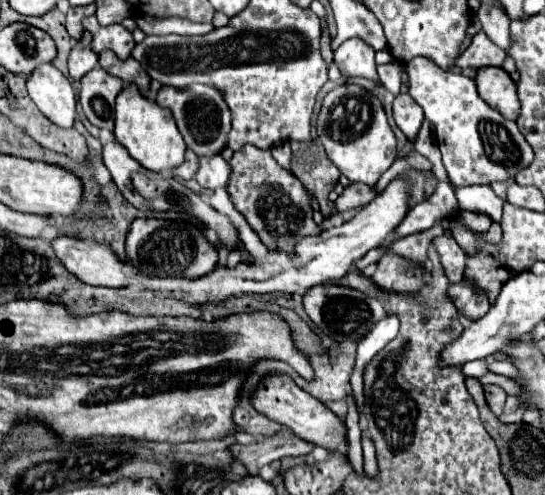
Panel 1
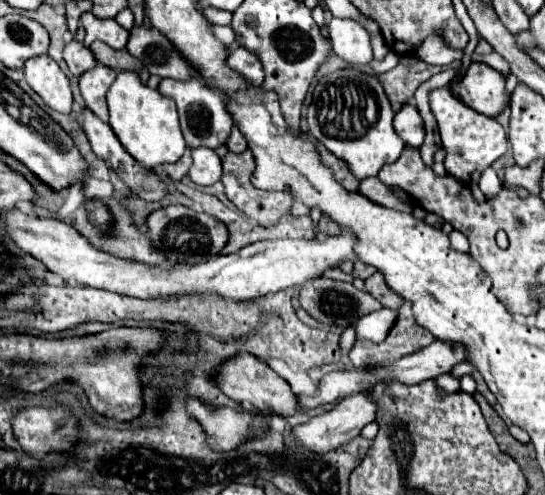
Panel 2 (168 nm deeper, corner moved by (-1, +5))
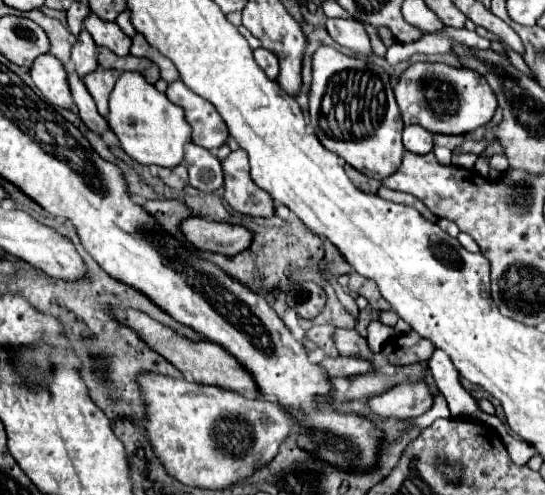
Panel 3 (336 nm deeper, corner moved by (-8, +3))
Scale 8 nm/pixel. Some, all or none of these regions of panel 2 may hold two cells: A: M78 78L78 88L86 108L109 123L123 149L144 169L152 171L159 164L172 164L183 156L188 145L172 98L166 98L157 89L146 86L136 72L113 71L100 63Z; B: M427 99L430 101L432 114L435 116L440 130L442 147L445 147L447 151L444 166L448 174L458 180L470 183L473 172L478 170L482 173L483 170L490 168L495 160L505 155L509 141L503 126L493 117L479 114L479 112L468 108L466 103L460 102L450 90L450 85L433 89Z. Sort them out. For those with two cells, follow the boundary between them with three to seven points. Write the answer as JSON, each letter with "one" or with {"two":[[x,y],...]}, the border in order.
{"A":{"two":[[116,71],[116,75],[105,94],[108,121]]},"B":"one"}

